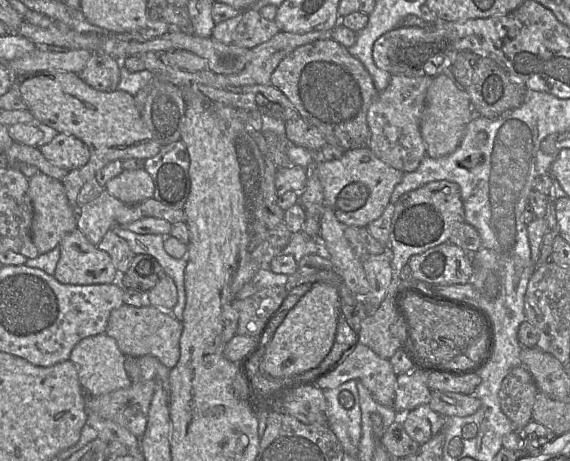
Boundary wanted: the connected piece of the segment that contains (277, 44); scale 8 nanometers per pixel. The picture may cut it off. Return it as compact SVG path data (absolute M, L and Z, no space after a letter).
M315 30L305 33L290 33L280 31L267 42L251 49L251 60L241 72L232 75L226 75L226 77L229 83L233 86L269 85L272 73L284 57L302 45L309 44L317 40L331 38L331 33L332 31L328 30Z

